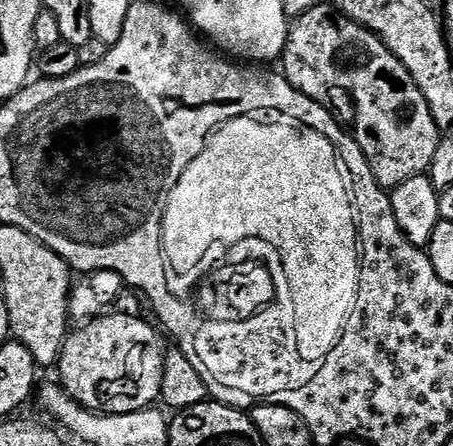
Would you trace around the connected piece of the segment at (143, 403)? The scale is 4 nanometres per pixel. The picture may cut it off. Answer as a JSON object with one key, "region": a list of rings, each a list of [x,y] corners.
{"region":[[[112,314],[87,320],[65,339],[58,382],[86,409],[100,415],[125,415],[151,408],[160,399],[166,346],[160,340],[161,332],[146,320]]]}

